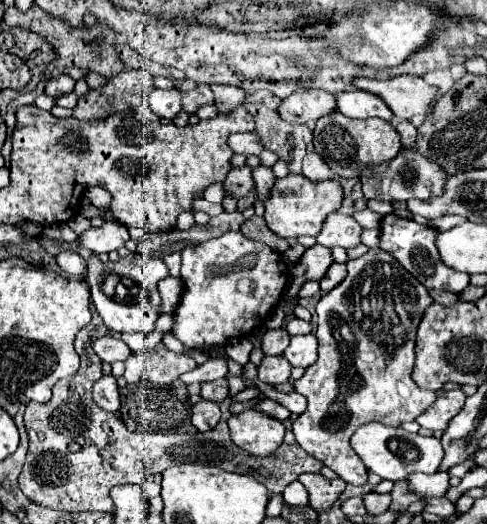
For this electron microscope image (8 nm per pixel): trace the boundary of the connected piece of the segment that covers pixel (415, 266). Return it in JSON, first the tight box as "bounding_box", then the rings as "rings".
{"bounding_box":[380,215,470,293],"rings":[[[386,215],[380,223],[380,249],[388,251],[408,273],[412,273],[424,287],[428,289],[442,289],[450,293],[460,293],[462,289],[468,287],[470,277],[466,273],[452,271],[446,267],[438,255],[438,249],[434,247],[438,231],[430,225],[420,225],[414,219],[402,219],[392,215]]]}

